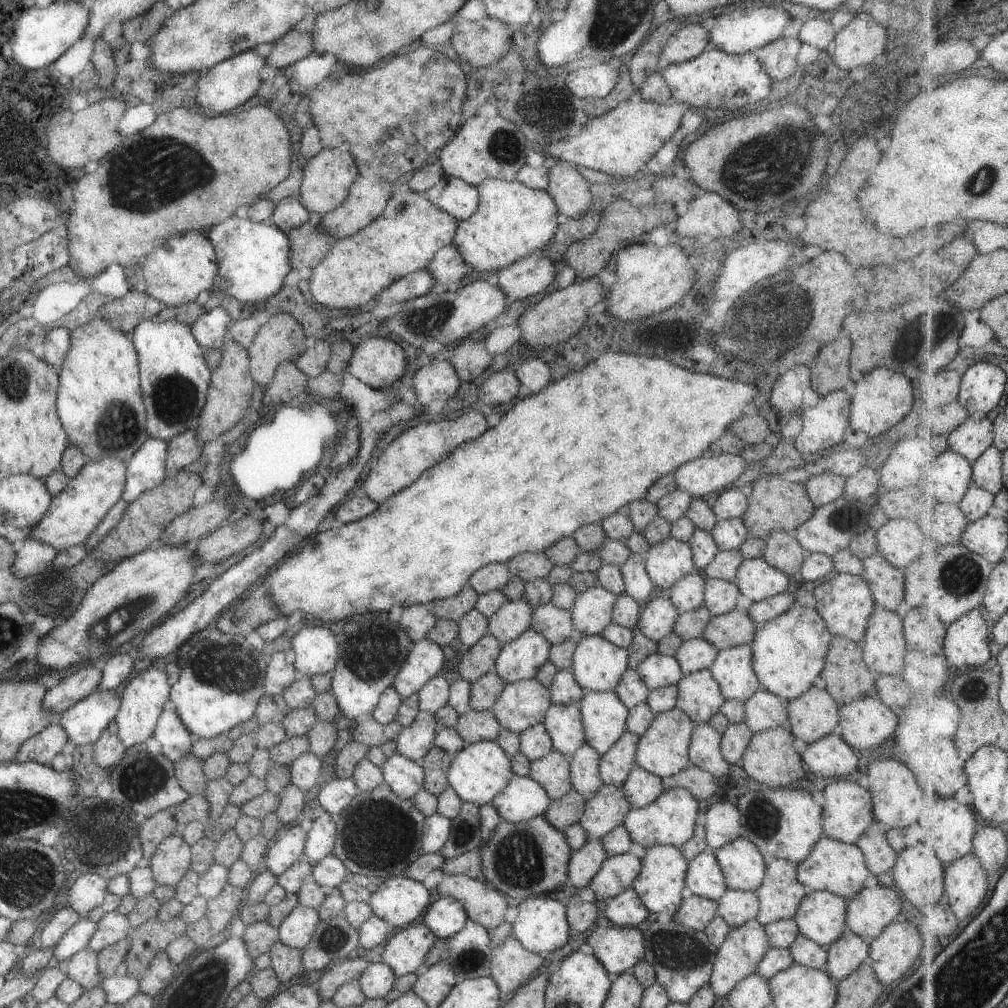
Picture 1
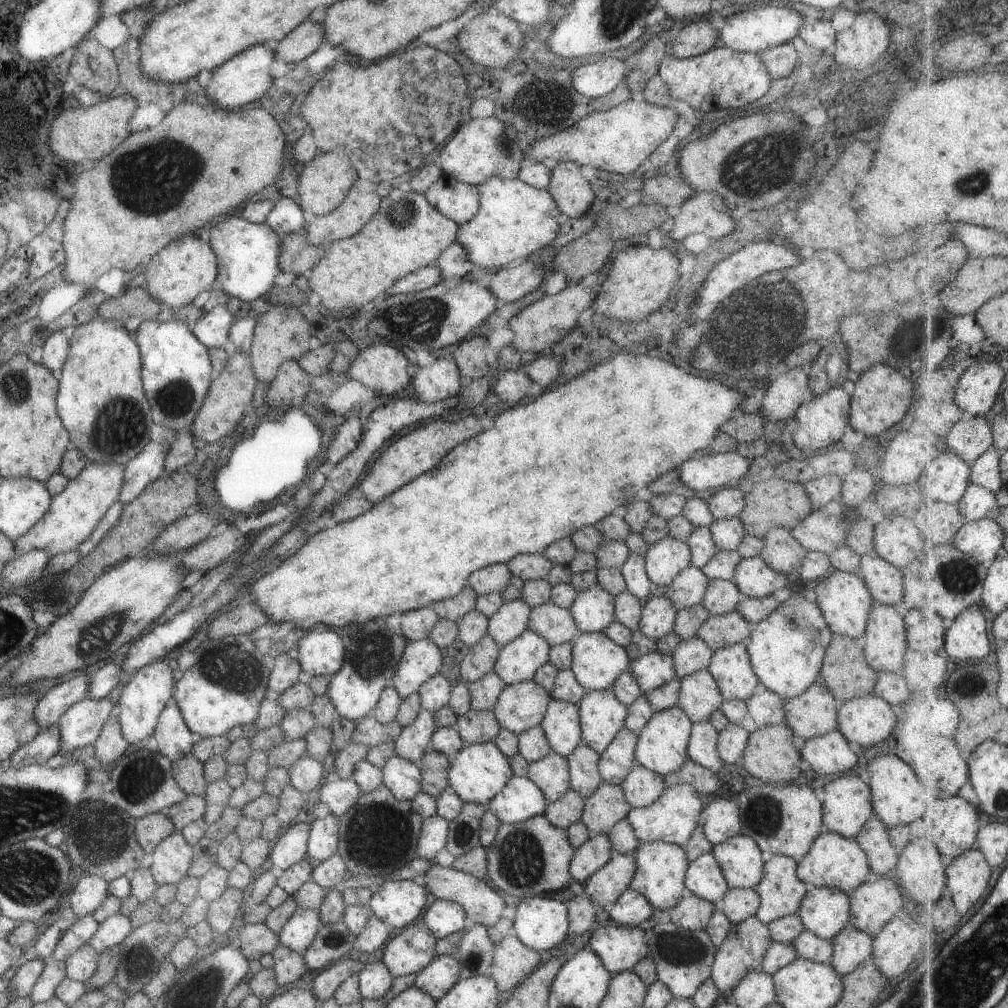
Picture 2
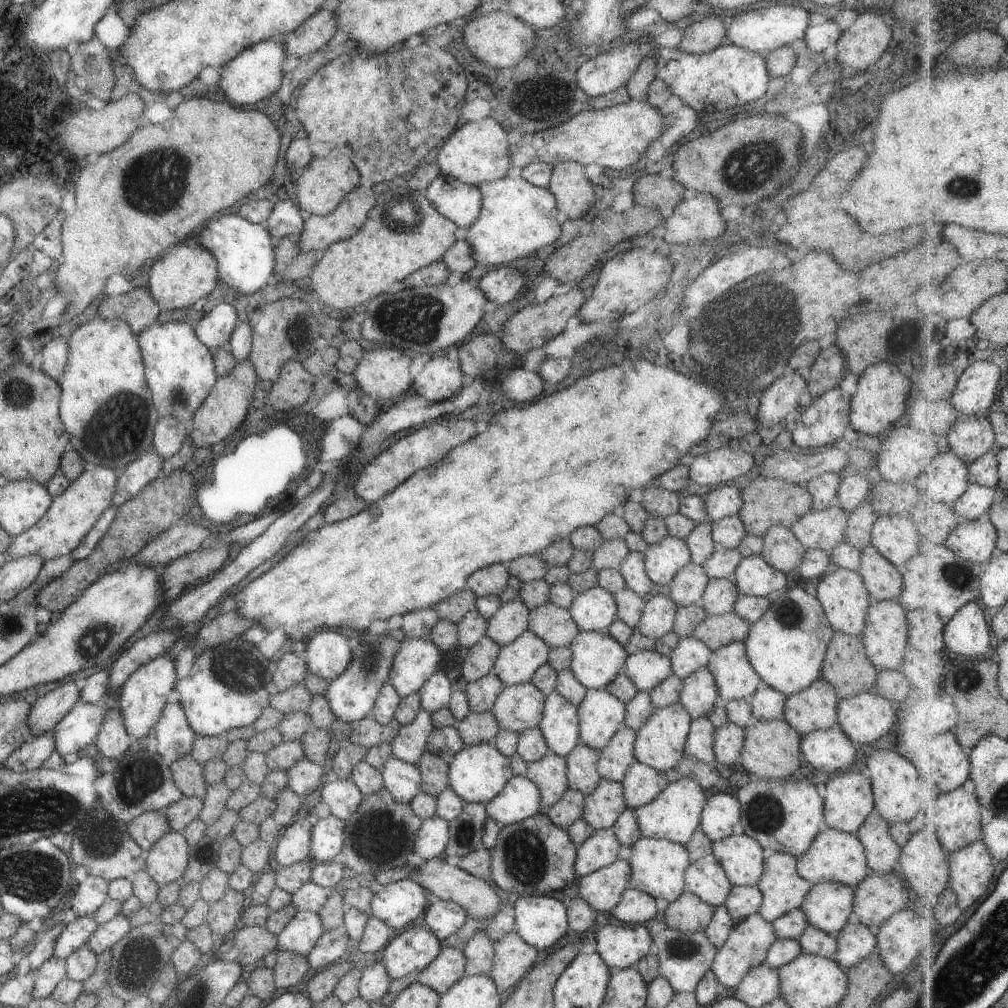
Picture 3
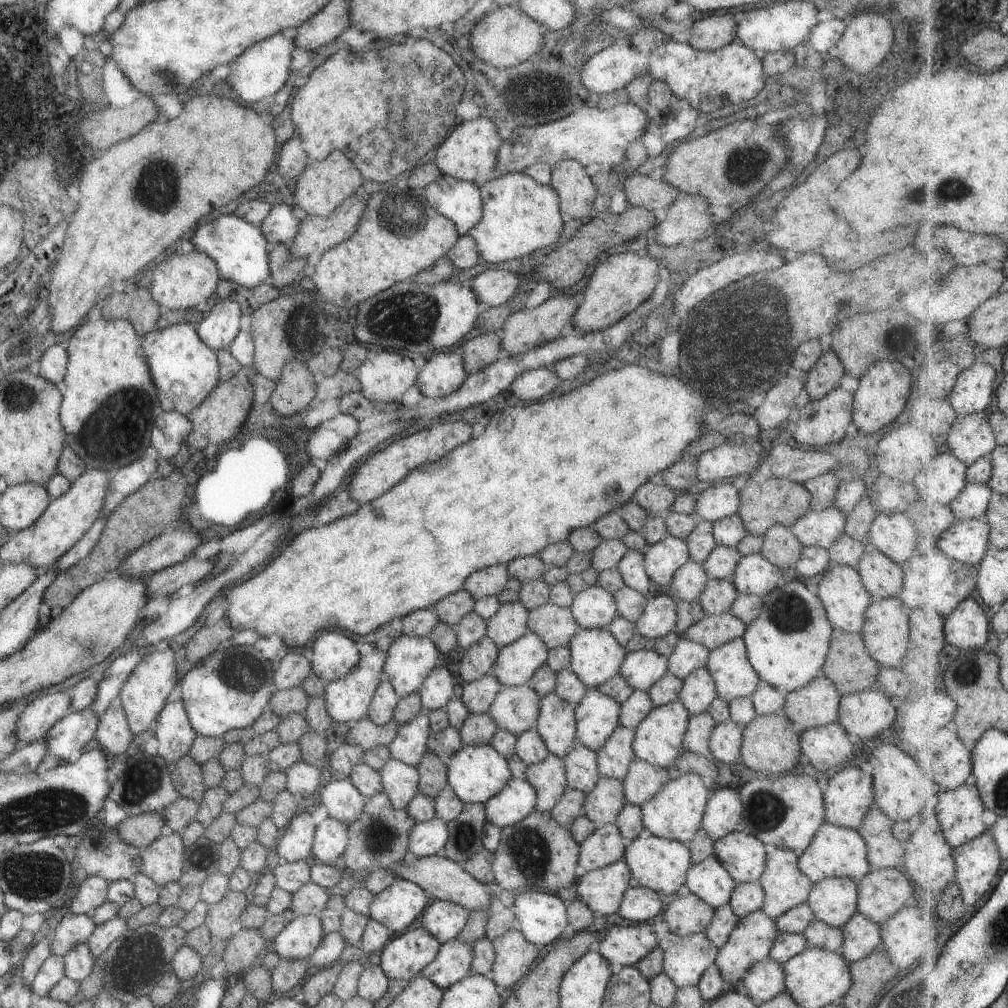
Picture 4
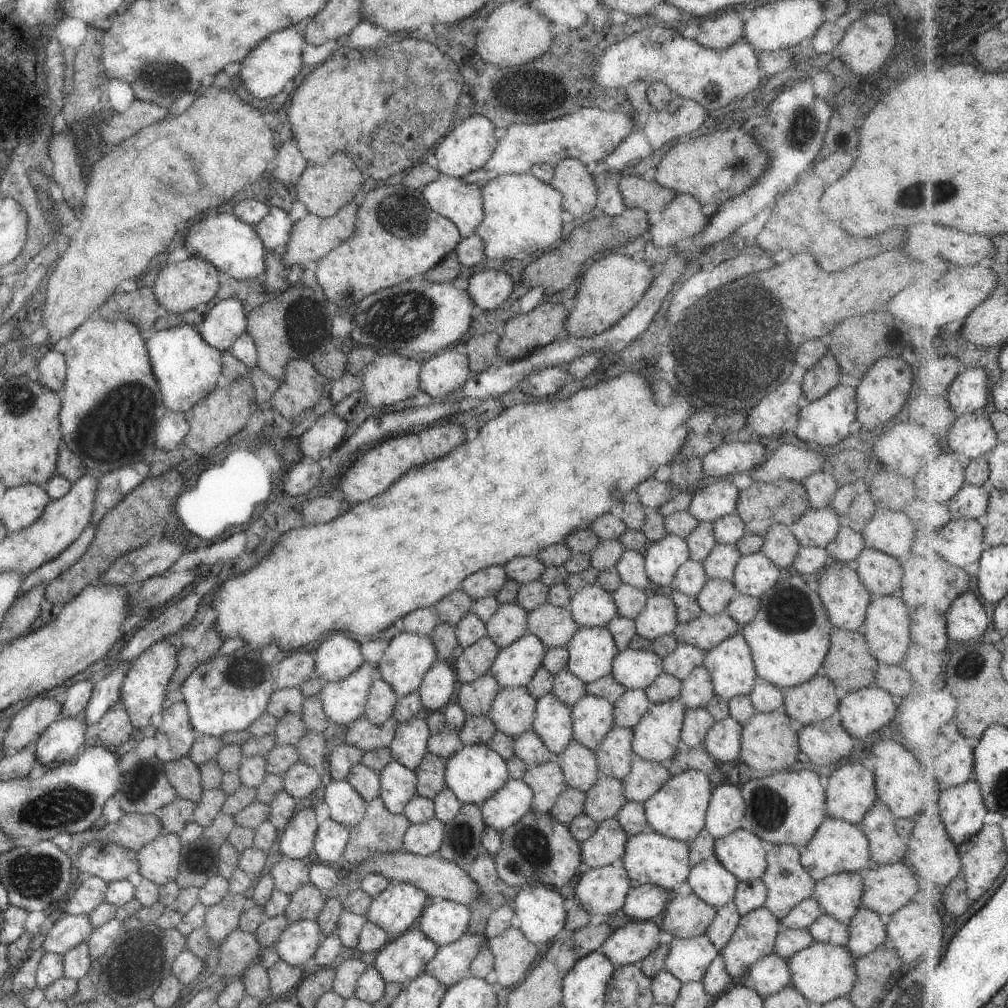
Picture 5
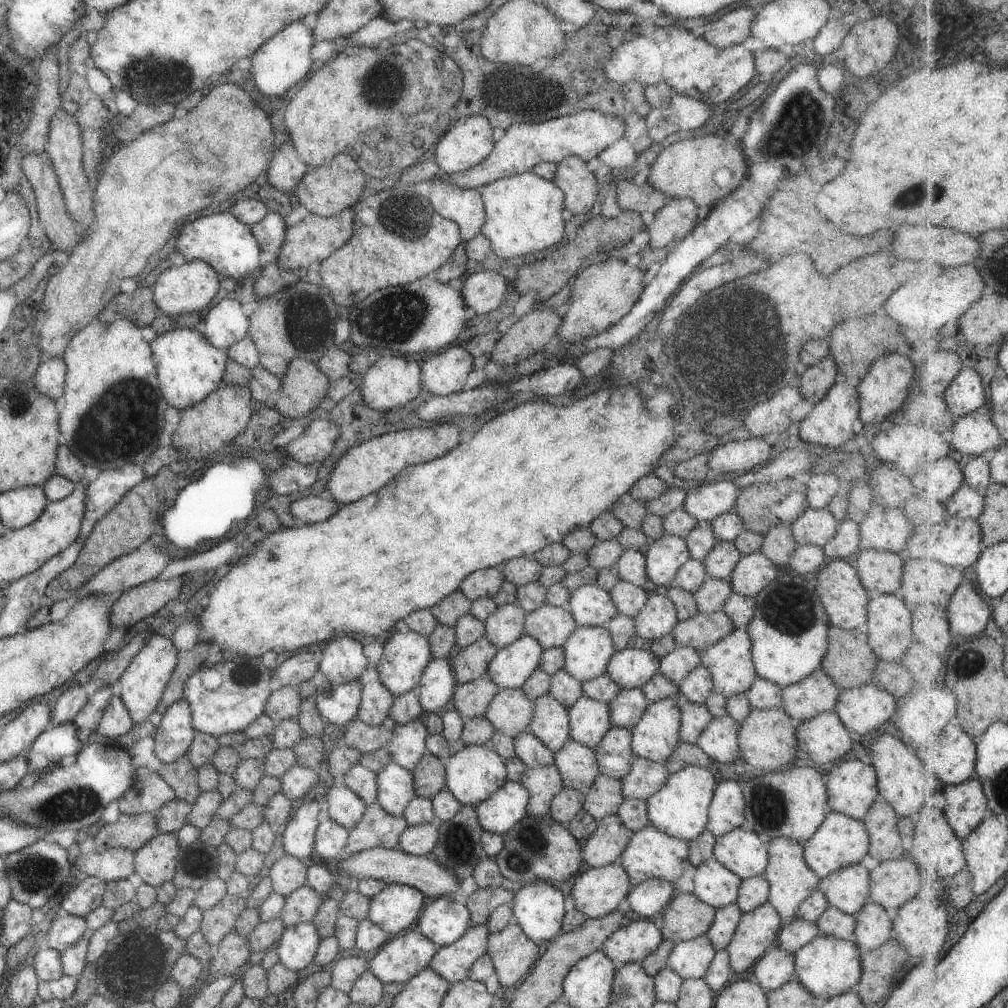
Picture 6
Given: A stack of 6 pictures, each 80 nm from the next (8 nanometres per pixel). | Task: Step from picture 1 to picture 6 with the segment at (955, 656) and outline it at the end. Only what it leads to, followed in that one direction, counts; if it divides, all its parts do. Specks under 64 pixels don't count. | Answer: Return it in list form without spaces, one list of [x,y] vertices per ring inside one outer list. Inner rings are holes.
[[[969,582],[956,590],[946,611],[953,635],[962,641],[980,636],[991,622],[991,614],[994,614],[994,608],[985,602],[985,598]]]

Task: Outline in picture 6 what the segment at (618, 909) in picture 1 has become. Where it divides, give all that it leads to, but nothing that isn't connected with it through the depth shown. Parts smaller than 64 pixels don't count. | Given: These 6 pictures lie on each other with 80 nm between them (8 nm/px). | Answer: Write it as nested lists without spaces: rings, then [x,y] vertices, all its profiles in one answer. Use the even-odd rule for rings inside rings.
[[[652,878],[630,887],[626,894],[629,908],[643,918],[656,918],[676,893],[673,883]]]

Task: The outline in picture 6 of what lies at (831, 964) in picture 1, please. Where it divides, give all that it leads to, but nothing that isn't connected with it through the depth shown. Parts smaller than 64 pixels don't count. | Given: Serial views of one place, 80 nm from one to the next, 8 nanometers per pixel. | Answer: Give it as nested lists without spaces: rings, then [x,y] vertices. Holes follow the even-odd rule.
[[[874,902],[865,903],[854,916],[851,940],[861,953],[892,938],[892,914]]]

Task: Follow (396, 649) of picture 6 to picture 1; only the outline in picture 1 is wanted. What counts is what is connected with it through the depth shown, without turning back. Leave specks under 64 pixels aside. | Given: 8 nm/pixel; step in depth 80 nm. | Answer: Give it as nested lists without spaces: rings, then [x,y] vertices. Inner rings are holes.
[[[423,638],[412,643],[392,680],[392,689],[402,698],[416,693],[443,667],[441,647]]]

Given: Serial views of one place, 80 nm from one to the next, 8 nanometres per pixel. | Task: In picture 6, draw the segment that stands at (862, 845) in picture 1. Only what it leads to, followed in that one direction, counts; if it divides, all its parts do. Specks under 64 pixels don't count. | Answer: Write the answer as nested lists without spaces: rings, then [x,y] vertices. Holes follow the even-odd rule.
[[[876,798],[861,817],[868,836],[867,854],[878,862],[906,855],[906,840],[897,832],[898,816],[883,800]]]

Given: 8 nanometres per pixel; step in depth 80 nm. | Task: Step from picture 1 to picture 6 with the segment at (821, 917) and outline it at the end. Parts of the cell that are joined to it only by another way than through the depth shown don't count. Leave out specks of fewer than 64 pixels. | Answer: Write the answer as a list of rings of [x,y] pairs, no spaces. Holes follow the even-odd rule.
[[[860,863],[842,866],[820,878],[816,889],[825,895],[828,906],[843,914],[855,915],[868,897],[868,871]]]

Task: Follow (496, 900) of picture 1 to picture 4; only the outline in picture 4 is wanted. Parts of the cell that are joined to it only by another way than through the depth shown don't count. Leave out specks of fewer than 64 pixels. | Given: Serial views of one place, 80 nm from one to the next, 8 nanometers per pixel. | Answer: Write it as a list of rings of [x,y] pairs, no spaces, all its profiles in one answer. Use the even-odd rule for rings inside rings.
[[[429,855],[426,857],[415,857],[411,863],[399,861],[393,865],[391,872],[403,880],[415,883],[430,899],[439,899],[449,901],[465,907],[468,911],[489,908],[489,900],[496,894],[492,886],[486,886],[477,882],[472,876],[469,876],[454,860]]]

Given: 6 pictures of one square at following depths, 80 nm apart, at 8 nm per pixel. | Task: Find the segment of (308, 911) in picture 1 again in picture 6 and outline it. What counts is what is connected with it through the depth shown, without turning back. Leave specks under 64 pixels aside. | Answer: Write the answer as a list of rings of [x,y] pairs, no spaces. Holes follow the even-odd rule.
[[[309,921],[285,927],[273,948],[279,963],[299,972],[311,962],[319,941],[314,924]]]

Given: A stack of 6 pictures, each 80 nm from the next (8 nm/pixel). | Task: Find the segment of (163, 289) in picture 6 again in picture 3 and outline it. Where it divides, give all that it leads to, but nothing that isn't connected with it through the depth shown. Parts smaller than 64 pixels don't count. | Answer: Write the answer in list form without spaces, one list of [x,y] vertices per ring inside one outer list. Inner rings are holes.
[[[183,242],[169,245],[168,249],[144,269],[148,274],[145,287],[160,310],[191,307],[199,298],[207,296],[218,283],[216,262],[213,255],[201,245],[185,246]]]

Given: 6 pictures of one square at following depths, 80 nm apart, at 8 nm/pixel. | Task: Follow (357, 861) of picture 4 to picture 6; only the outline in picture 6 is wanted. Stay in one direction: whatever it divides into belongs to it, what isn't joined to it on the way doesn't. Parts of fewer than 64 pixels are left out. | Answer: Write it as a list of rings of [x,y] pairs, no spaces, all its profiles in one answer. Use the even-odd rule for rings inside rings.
[[[377,803],[366,805],[359,822],[348,829],[340,859],[373,847],[395,849],[398,836],[407,827],[402,815],[387,814]]]

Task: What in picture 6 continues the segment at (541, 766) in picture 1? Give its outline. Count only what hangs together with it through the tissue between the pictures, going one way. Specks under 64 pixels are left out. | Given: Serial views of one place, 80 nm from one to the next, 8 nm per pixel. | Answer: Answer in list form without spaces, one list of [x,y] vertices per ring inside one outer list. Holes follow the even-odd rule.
[[[554,765],[526,768],[517,782],[528,794],[526,814],[534,817],[547,815],[551,799],[563,788]]]

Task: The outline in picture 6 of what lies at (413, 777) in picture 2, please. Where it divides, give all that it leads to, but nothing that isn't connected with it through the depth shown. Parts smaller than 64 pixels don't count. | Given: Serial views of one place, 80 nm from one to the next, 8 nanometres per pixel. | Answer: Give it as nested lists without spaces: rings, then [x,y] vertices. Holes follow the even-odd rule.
[[[389,763],[376,772],[377,803],[387,814],[398,817],[414,797],[411,771]]]

